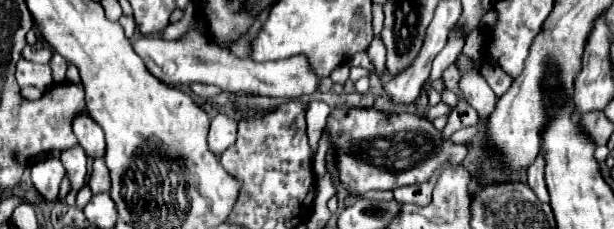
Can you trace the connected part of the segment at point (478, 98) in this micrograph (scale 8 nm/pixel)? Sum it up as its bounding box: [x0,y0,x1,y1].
[458,56,496,120]

